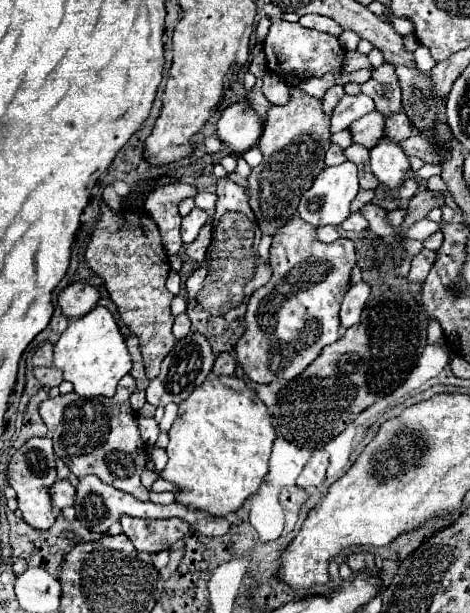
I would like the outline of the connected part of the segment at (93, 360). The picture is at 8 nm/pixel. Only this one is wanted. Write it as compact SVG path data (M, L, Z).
M95 307L79 319L71 319L69 327L55 343L53 365L63 371L65 381L73 383L79 397L111 397L121 377L131 371L131 357L125 347L125 337L119 331L117 321L105 307Z

